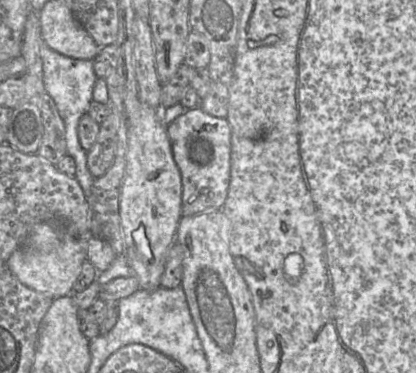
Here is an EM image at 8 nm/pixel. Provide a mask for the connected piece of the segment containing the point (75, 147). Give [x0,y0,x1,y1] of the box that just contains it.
[40,42,98,199]

